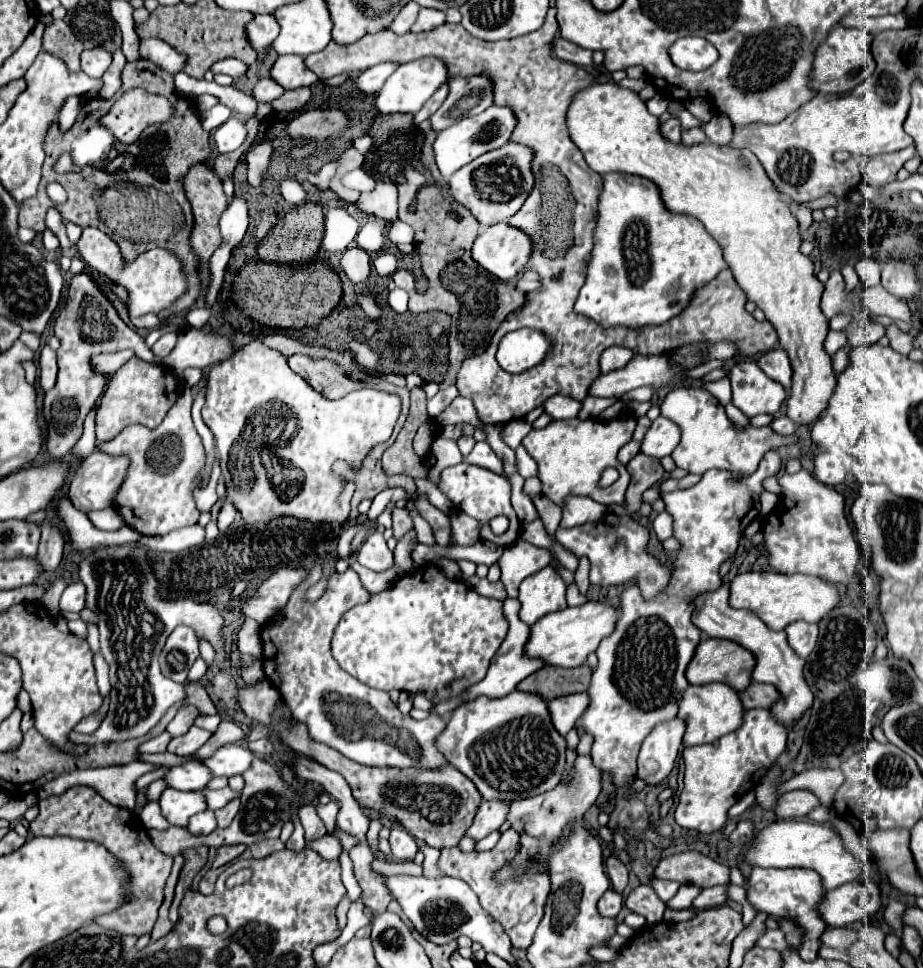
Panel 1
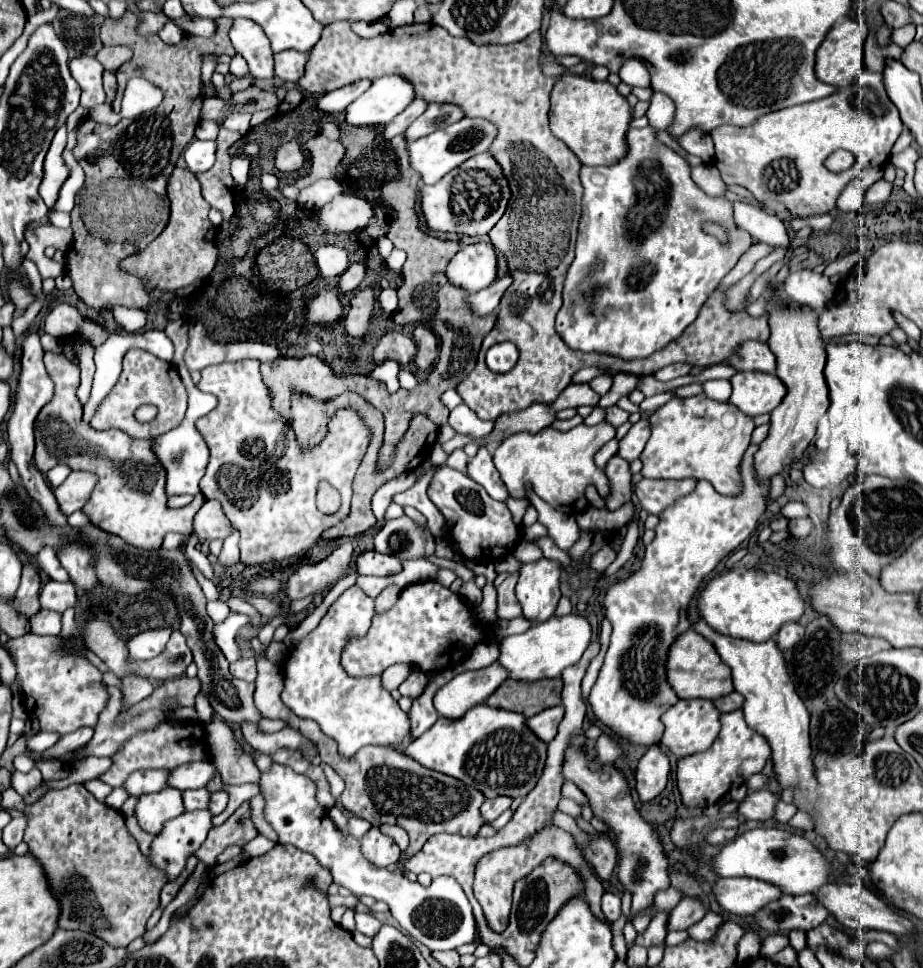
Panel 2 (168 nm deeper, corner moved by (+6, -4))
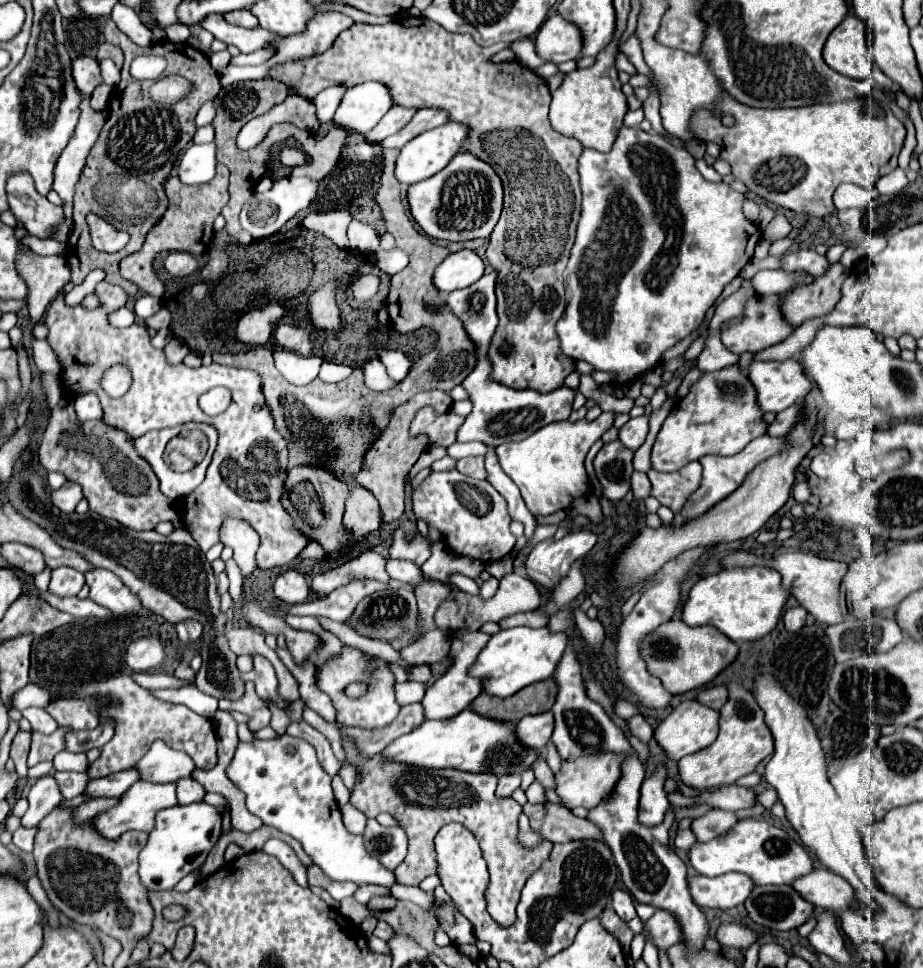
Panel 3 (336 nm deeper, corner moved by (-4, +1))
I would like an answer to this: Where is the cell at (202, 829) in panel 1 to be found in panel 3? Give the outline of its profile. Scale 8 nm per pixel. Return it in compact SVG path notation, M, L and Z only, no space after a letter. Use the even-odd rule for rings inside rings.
M192 802L186 806L162 808L156 812L154 820L156 824L138 856L138 876L148 890L170 890L206 860L208 852L220 838L222 816L214 806L206 802Z

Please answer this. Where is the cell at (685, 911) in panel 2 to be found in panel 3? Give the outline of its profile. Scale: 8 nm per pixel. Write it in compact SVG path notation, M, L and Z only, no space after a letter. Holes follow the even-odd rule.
M656 910L654 916L644 922L642 936L646 938L646 942L652 942L658 950L666 950L672 944L678 944L682 940L682 936L678 938L678 930L676 928L678 926L674 924L674 918L670 916L670 912Z

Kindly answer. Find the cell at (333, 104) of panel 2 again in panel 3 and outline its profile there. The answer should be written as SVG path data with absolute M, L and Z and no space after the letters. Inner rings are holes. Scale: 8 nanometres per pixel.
M330 86L322 90L320 94L314 96L314 106L316 106L316 118L318 122L330 122L330 116L334 114L334 108L338 108L338 100L342 100L342 92L346 88L342 86Z

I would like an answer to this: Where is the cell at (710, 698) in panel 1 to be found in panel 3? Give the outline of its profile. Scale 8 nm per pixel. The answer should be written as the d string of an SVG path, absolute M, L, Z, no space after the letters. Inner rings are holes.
M696 700L680 702L654 730L656 742L662 746L670 760L680 760L686 754L694 754L706 746L710 746L718 736L718 712L698 704Z

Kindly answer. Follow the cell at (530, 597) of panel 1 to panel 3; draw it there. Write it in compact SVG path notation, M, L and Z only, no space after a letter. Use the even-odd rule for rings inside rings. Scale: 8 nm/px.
M588 528L570 532L560 540L548 538L538 542L526 560L528 576L544 588L554 588L568 574L572 562L590 552L594 544L596 534Z

